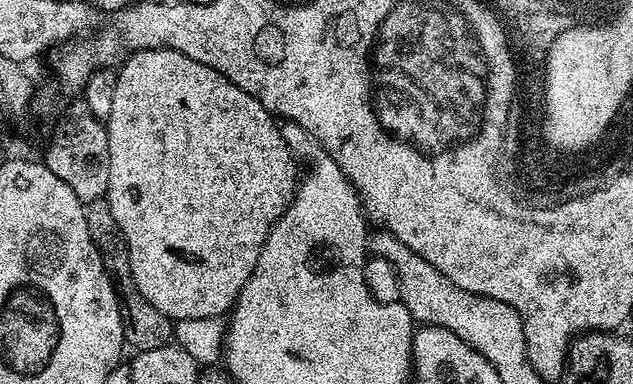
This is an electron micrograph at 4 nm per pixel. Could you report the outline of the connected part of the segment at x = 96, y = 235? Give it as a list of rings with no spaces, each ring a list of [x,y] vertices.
[[[107,200],[90,201],[85,204],[86,227],[90,227],[90,239],[94,239],[94,247],[104,254],[104,266],[108,276],[112,278],[120,299],[120,318],[124,324],[124,339],[136,351],[154,351],[154,347],[169,344],[174,337],[174,323],[158,307],[146,303],[146,299],[138,291],[132,281],[132,272],[128,262],[128,245],[124,242],[124,232],[114,223],[114,215],[110,215]]]

